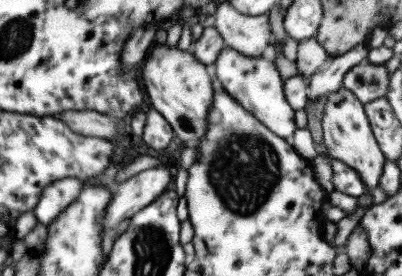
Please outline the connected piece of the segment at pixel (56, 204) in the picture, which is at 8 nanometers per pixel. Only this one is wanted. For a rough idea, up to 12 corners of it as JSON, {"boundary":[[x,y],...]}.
{"boundary":[[74,177],[50,182],[33,212],[48,226],[76,202]]}

